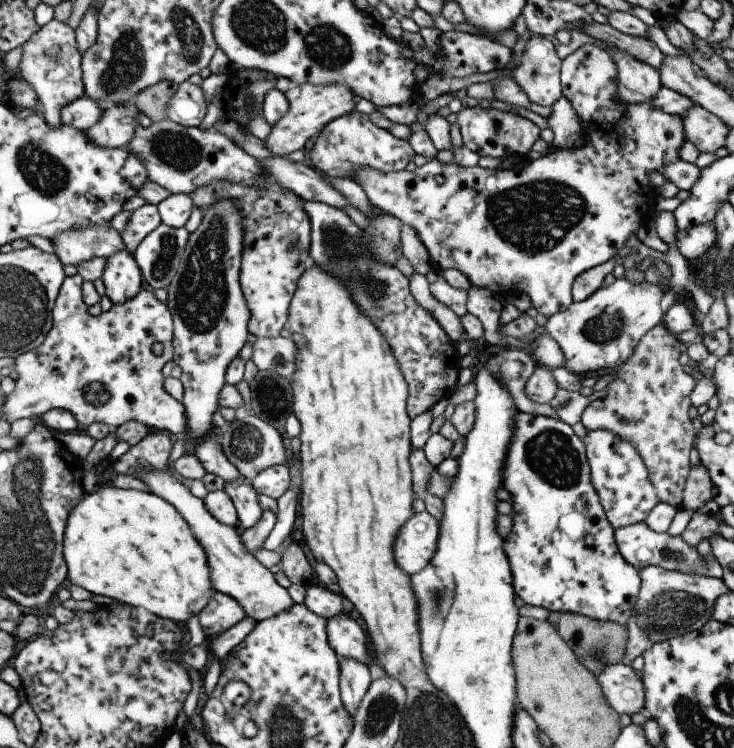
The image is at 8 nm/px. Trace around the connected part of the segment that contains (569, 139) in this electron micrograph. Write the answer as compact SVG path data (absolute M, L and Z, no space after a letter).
M560 97L552 106L552 112L546 117L547 126L554 133L551 146L558 148L578 148L586 142L582 122L566 97Z

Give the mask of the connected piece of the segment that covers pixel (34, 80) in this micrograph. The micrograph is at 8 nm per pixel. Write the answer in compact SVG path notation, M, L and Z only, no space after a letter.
M55 19L22 44L23 60L15 74L36 92L44 121L52 129L61 126L61 109L85 94L81 78L82 55L77 46L75 30Z

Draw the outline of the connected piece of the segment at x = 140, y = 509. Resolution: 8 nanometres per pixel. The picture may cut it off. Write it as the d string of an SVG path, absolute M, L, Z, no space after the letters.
M99 485L95 492L84 493L82 499L78 501L74 507L71 508L70 515L68 516L63 544L63 556L68 568L68 580L71 584L76 584L80 588L84 588L92 594L101 594L102 596L108 596L118 603L130 605L131 607L145 608L150 614L159 616L163 619L173 620L180 625L180 622L188 622L193 616L198 616L206 604L210 602L212 594L216 594L212 582L210 582L210 566L208 566L208 558L206 558L206 552L204 548L200 546L200 542L194 538L194 534L190 531L188 524L179 516L176 508L166 502L160 496L154 493L142 492L141 490L133 489L120 489L113 487L112 485Z

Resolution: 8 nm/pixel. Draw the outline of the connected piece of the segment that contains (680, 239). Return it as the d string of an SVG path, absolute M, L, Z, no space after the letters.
M706 224L678 229L675 237L678 252L688 261L706 256L715 244L716 234L715 227Z

